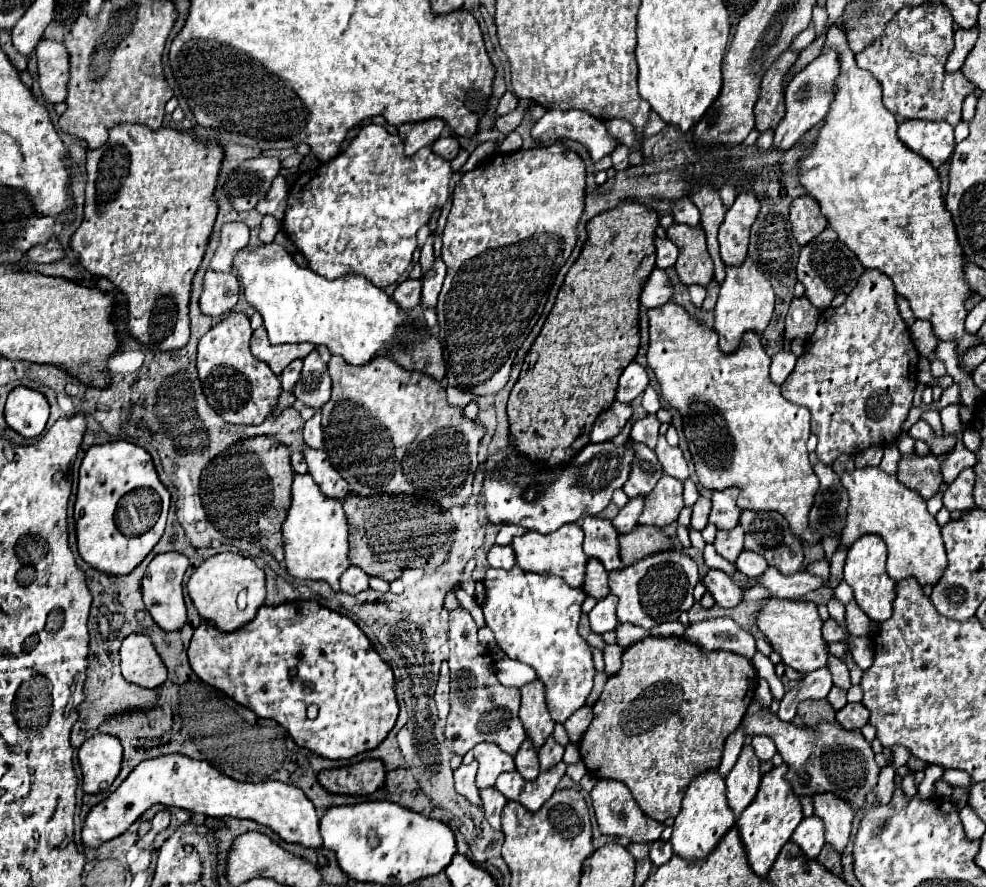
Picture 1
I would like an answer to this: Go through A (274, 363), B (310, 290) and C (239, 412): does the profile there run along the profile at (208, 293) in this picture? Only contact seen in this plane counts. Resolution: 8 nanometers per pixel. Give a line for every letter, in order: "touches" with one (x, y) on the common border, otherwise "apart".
A: apart
B: touches (236, 279)
C: touches (224, 316)

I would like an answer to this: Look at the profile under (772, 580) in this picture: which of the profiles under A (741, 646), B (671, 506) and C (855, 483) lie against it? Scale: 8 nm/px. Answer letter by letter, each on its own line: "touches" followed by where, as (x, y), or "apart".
A: apart
B: apart
C: apart

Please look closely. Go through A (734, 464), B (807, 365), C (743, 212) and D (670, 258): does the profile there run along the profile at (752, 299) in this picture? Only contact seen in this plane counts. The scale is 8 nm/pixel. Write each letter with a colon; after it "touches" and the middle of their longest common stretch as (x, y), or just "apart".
A: touches (738, 342)
B: apart
C: touches (738, 263)
D: apart

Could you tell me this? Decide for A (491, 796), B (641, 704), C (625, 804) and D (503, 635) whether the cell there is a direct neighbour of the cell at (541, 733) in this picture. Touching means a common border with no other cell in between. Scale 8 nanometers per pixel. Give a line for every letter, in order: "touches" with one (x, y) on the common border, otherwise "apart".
A: apart
B: apart
C: apart
D: touches (546, 700)

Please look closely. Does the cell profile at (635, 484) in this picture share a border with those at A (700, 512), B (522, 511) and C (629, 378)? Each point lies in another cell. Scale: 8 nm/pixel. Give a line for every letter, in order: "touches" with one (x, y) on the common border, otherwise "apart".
A: apart
B: touches (630, 463)
C: apart

